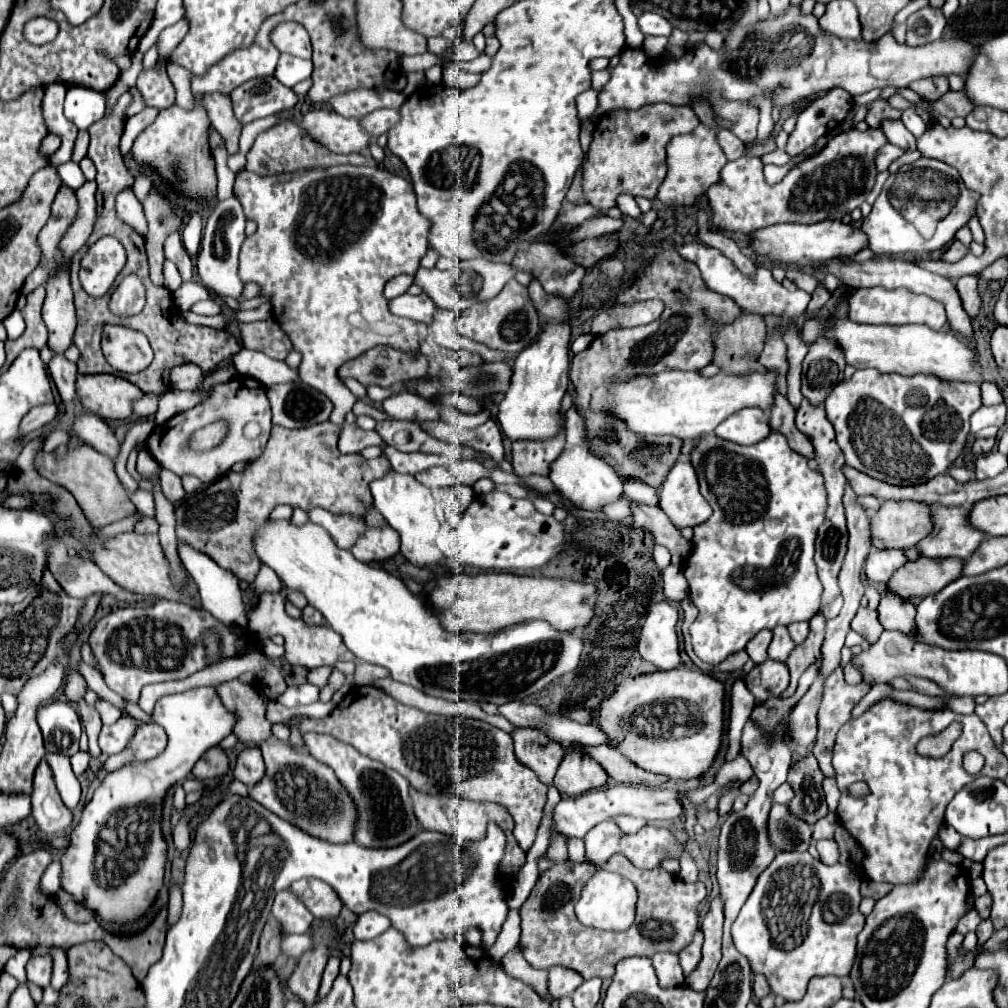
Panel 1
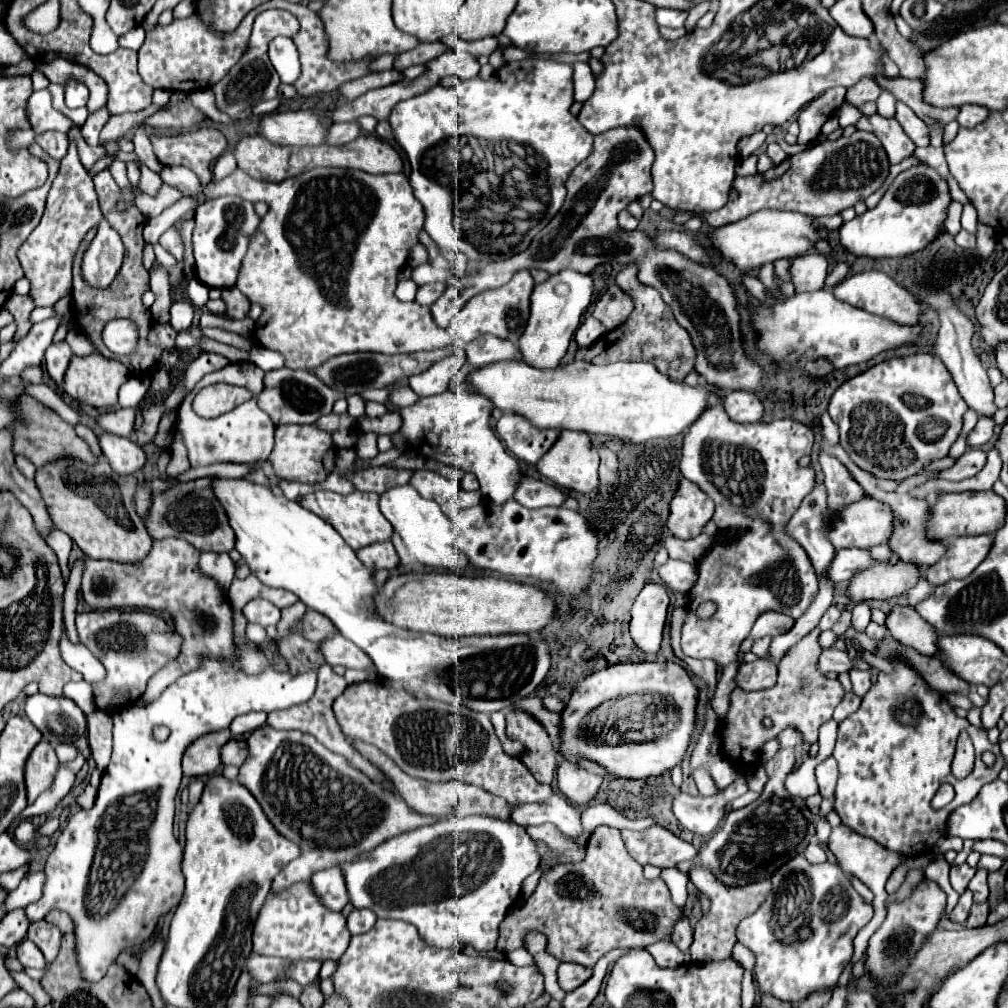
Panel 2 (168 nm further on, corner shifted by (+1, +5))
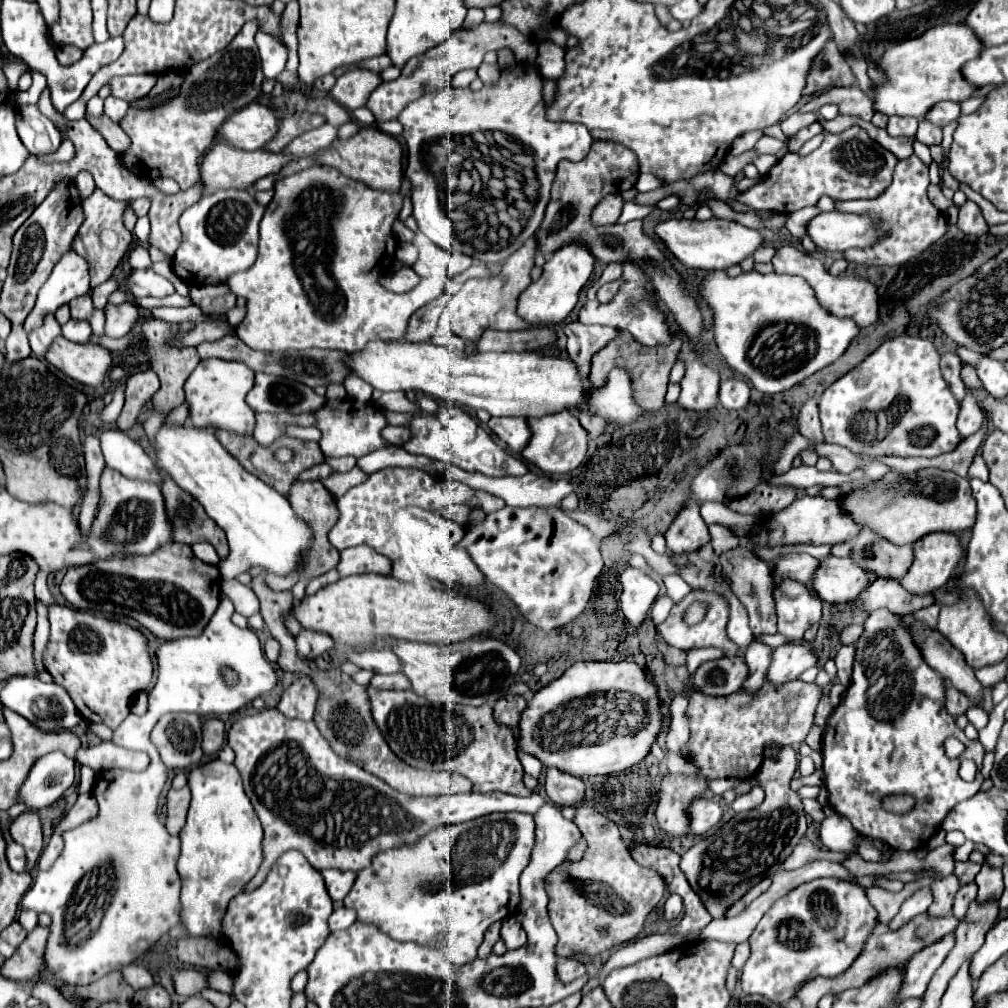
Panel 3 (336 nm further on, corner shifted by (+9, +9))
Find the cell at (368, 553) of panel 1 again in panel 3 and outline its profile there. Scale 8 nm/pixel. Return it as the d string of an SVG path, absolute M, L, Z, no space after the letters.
M353 546L341 552L341 560L337 564L339 576L349 574L391 574L391 560L377 554L373 548L367 546Z

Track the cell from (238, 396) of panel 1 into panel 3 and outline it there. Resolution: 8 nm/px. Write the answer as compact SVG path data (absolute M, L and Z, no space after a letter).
M207 358L197 364L189 382L185 384L185 398L191 404L191 424L205 428L223 428L237 434L253 434L253 410L249 410L245 396L253 388L253 372L241 362L221 358Z

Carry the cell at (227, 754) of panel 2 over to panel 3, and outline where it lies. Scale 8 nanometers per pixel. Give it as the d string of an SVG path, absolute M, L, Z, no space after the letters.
M209 718L203 722L201 726L203 730L203 752L205 754L215 754L221 750L221 746L225 744L225 726L223 726L223 720L219 718Z

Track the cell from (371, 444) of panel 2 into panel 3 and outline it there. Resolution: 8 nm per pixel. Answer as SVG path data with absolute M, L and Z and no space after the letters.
M327 398L325 402L309 412L315 418L315 426L321 430L321 452L325 456L365 456L373 450L389 446L387 440L381 436L381 430L387 426L385 412L379 410L375 404L361 404L349 398Z

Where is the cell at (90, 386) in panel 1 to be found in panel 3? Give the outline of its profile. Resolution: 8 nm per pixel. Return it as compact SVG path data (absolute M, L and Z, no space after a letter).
M63 336L53 340L45 358L55 368L87 386L99 386L111 368L111 354L107 348L91 342L69 342Z

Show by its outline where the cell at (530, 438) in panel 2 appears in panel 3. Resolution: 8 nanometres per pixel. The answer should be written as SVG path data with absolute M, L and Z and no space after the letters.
M505 416L505 418L491 418L487 426L497 434L497 438L513 452L521 452L523 446L529 442L529 426L525 418Z

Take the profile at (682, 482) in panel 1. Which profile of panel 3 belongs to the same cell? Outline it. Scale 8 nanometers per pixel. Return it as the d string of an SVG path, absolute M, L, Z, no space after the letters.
M689 500L685 510L677 514L673 526L669 526L669 530L665 532L665 540L667 540L667 548L675 554L695 552L711 542L707 524L703 522L699 514L699 504L695 500Z

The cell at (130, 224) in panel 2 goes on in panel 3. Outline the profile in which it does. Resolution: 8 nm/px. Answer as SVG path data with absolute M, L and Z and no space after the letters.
M95 188L95 192L81 202L83 208L83 224L79 226L79 232L71 244L73 250L77 250L89 264L89 274L91 274L91 288L103 284L105 280L111 278L113 270L117 268L119 260L123 258L123 254L129 250L131 242L133 242L133 234L123 226L123 210L125 204L119 200L109 198L105 192L101 192L99 188Z

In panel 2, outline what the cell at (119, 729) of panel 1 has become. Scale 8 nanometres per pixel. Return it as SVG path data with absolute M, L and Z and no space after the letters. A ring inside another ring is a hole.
M235 652L235 660L233 662L201 662L201 668L195 670L195 672L189 672L185 676L181 676L175 684L171 684L169 688L165 688L161 692L161 696L157 700L153 700L149 706L143 706L143 708L137 708L137 706L127 706L119 712L113 714L113 754L111 754L111 762L109 766L105 768L103 772L103 778L101 778L101 786L99 786L99 794L97 794L97 800L95 800L95 806L91 810L79 810L71 816L71 820L67 822L67 828L61 832L61 836L57 838L57 844L53 848L53 852L49 854L47 858L47 864L45 864L45 874L47 874L47 884L43 888L43 896L41 900L37 900L35 904L29 904L25 908L27 912L27 918L31 922L35 920L41 920L51 908L59 908L63 912L67 912L73 922L75 922L75 934L77 934L77 954L79 954L79 966L81 966L81 974L85 974L85 978L89 978L91 982L97 982L105 976L105 970L109 968L111 962L117 960L117 956L121 954L121 950L129 948L129 946L141 946L155 930L157 926L157 920L161 914L167 914L173 906L177 906L177 902L181 900L181 894L183 894L183 874L181 874L181 846L177 842L177 838L173 836L173 812L175 812L175 794L179 790L179 784L181 784L181 758L185 754L185 750L189 748L191 742L195 742L197 738L205 736L205 734L211 734L211 732L219 732L219 730L225 730L229 728L231 720L235 716L241 716L241 714L247 714L247 712L255 712L255 710L263 710L263 712L273 712L273 710L287 710L291 706L297 706L297 704L303 704L307 700L313 698L313 692L317 688L317 674L315 672L309 672L309 674L301 674L301 676L291 676L289 672L287 674L279 674L275 672L271 666L267 666L267 670L259 676L247 676L241 672L241 666L237 666L237 652ZM157 724L163 724L163 726L169 726L171 734L165 742L155 742L153 736L151 736L151 730L153 726ZM111 806L117 806L117 816L111 816L107 820L117 820L117 822L107 822L109 826L103 824L103 816L107 814L107 810ZM101 836L111 836L111 842L113 842L113 836L121 838L123 836L123 848L115 848L117 844L101 844Z

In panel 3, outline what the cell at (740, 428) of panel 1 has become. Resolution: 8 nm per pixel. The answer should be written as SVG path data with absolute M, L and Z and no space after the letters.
M731 378L731 380L721 382L719 402L721 402L723 408L739 410L749 402L749 396L751 396L751 390L749 390L749 384L745 380Z

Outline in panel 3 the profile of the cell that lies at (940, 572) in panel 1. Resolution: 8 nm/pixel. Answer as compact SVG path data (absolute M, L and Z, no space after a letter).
M827 556L819 560L819 568L813 572L811 590L825 602L845 604L853 600L861 590L873 584L873 574L857 570L851 558Z

